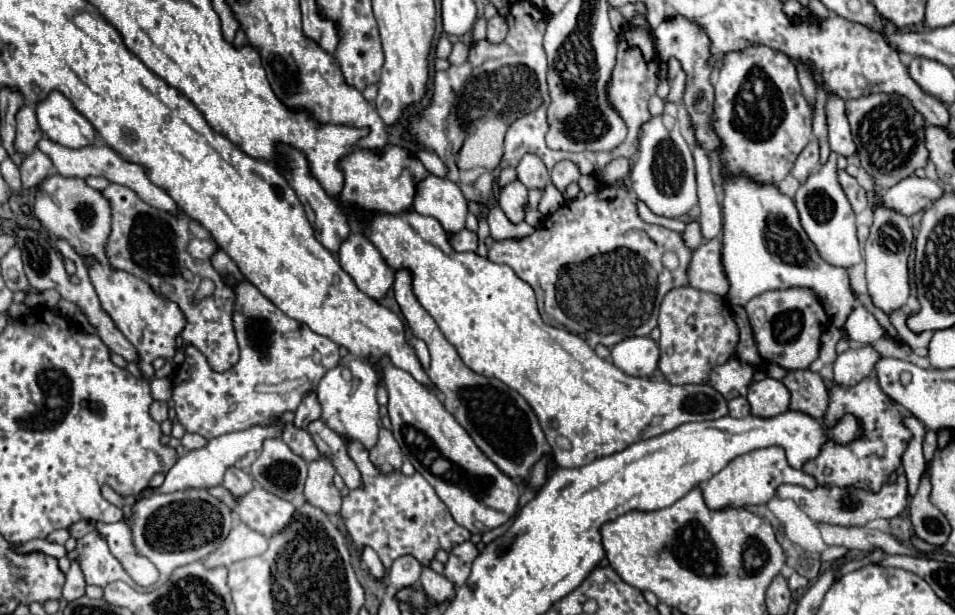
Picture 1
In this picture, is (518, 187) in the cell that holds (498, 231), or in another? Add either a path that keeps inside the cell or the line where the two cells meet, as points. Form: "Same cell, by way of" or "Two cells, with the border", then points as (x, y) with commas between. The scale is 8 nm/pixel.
Two cells, with the border (497, 205), (499, 205), (499, 207), (504, 211), (504, 214), (508, 217), (508, 220), (512, 224), (518, 225), (519, 223), (524, 222)

